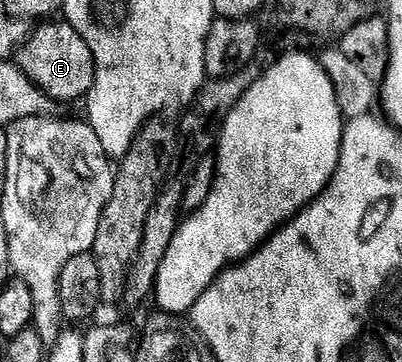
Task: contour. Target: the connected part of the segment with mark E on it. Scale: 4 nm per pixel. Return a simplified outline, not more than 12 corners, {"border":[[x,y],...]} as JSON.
{"border":[[66,20],[40,24],[18,67],[57,102],[86,98],[95,60]]}

